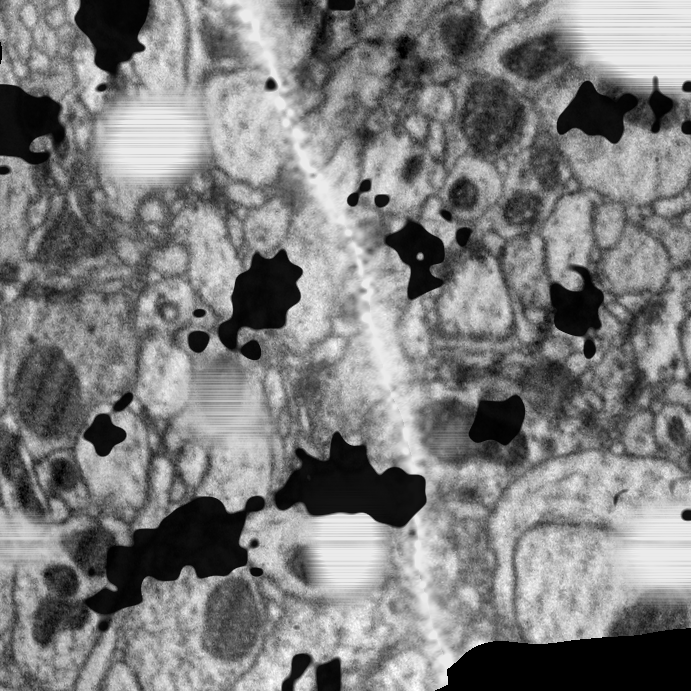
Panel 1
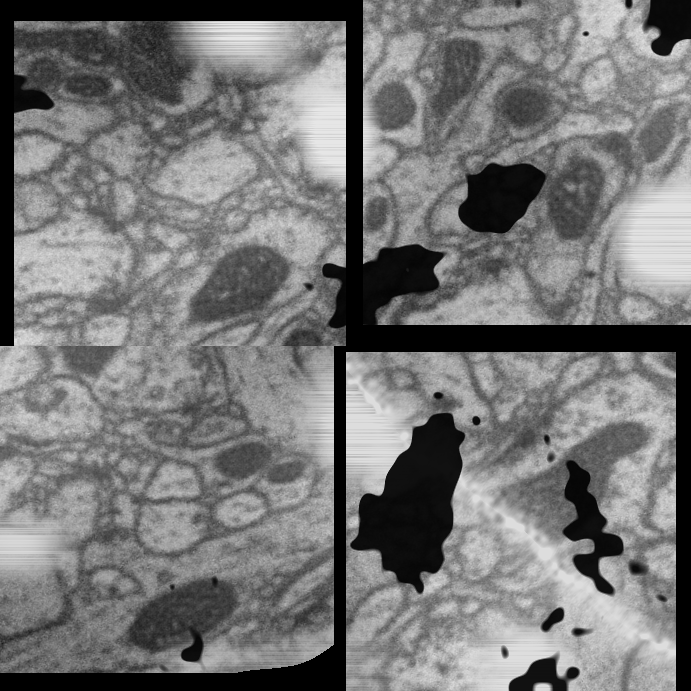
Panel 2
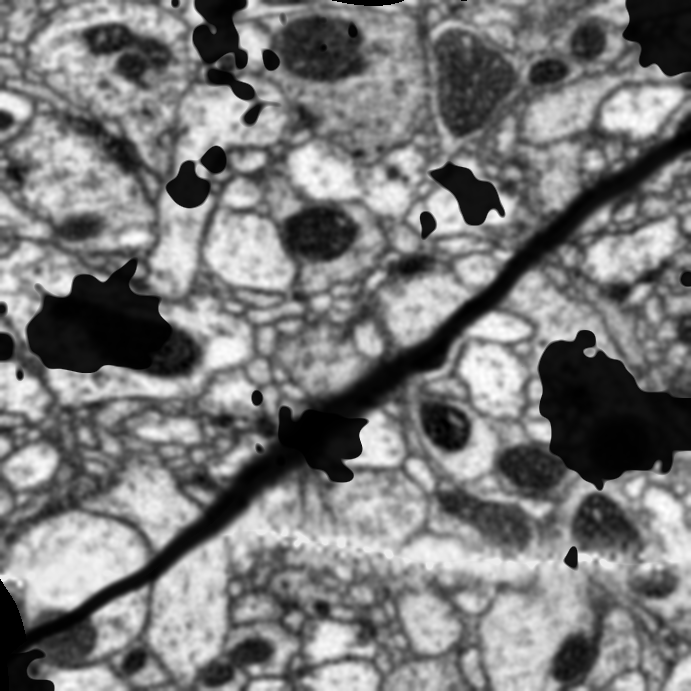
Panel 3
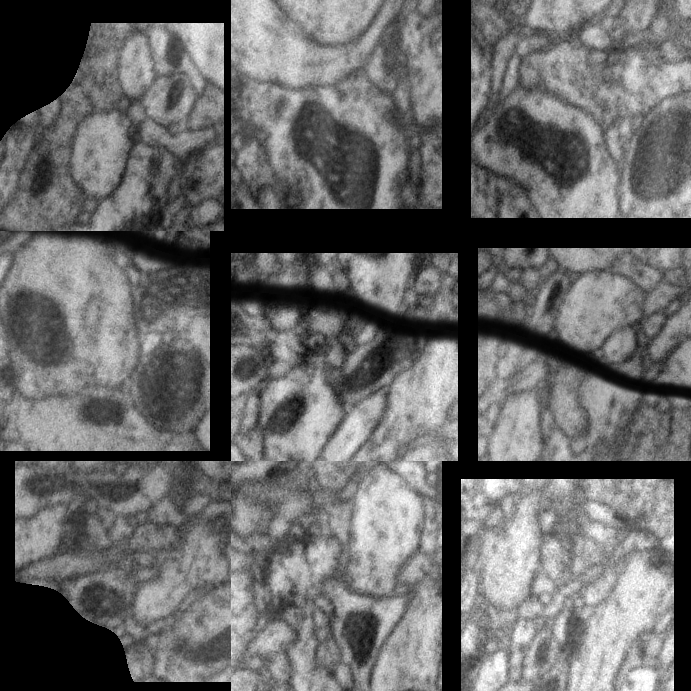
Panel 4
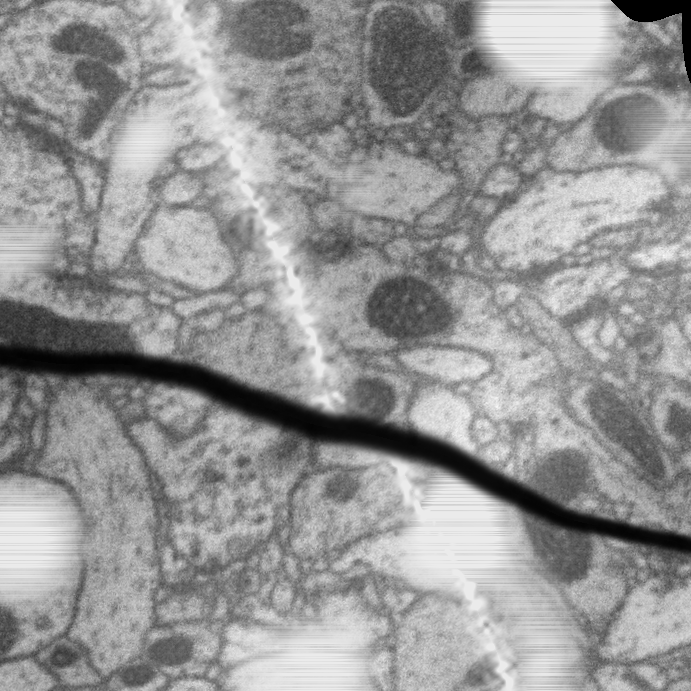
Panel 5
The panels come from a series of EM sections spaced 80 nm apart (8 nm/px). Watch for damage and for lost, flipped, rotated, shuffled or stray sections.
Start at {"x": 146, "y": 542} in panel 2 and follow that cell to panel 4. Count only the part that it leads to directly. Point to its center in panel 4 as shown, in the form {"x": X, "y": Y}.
{"x": 102, "y": 143}

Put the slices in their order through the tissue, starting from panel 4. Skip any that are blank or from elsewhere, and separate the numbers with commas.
4, 1, 3, 5, 2

